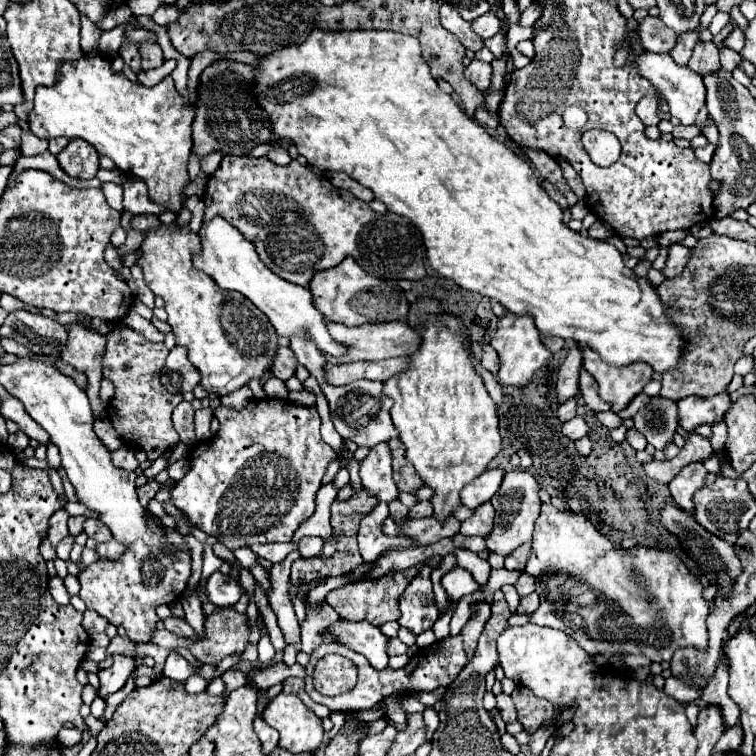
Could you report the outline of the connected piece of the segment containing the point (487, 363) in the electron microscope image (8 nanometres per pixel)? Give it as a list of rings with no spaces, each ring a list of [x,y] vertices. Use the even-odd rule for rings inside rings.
[[[487,344],[487,346],[483,346],[483,354],[481,354],[481,366],[483,368],[487,368],[489,372],[497,372],[497,352]]]

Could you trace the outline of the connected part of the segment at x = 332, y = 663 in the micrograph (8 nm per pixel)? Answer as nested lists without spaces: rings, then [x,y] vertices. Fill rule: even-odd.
[[[325,656],[317,662],[313,672],[315,690],[319,694],[337,696],[345,689],[352,689],[357,682],[357,666],[343,656]]]

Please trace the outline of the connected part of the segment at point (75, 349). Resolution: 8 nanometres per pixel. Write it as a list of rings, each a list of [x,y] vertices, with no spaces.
[[[71,324],[67,330],[69,330],[69,340],[67,340],[67,348],[61,352],[61,360],[87,376],[89,380],[87,394],[89,394],[93,412],[99,418],[99,408],[103,406],[99,404],[99,384],[103,380],[101,358],[105,354],[105,340],[101,334],[79,324]]]

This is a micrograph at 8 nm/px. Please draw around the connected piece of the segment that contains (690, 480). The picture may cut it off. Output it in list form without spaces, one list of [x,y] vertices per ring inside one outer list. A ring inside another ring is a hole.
[[[693,462],[689,466],[685,466],[685,470],[681,470],[681,474],[677,474],[677,478],[673,478],[673,482],[669,482],[669,490],[673,496],[673,502],[683,508],[685,512],[693,510],[693,494],[695,490],[699,490],[705,482],[705,474],[707,470],[703,468],[701,462]]]

